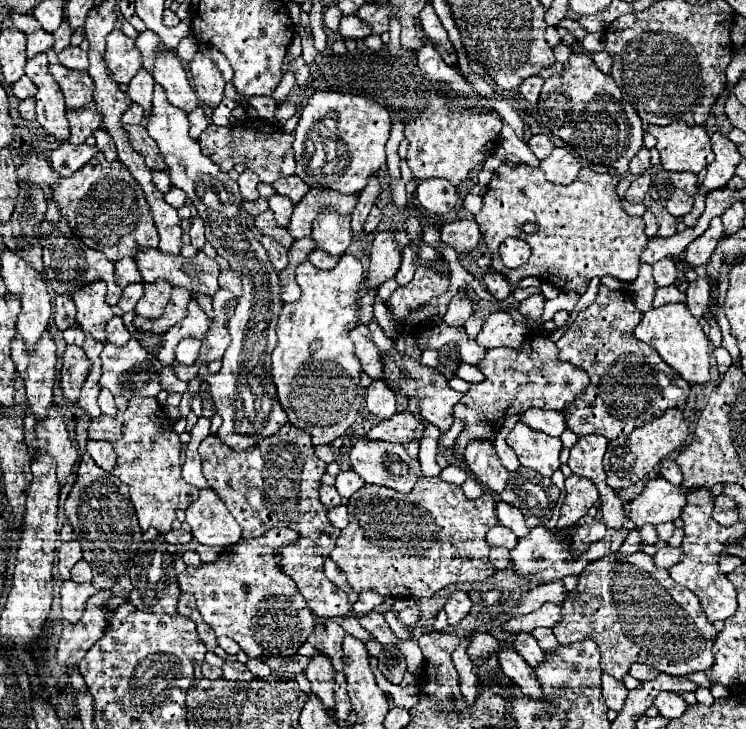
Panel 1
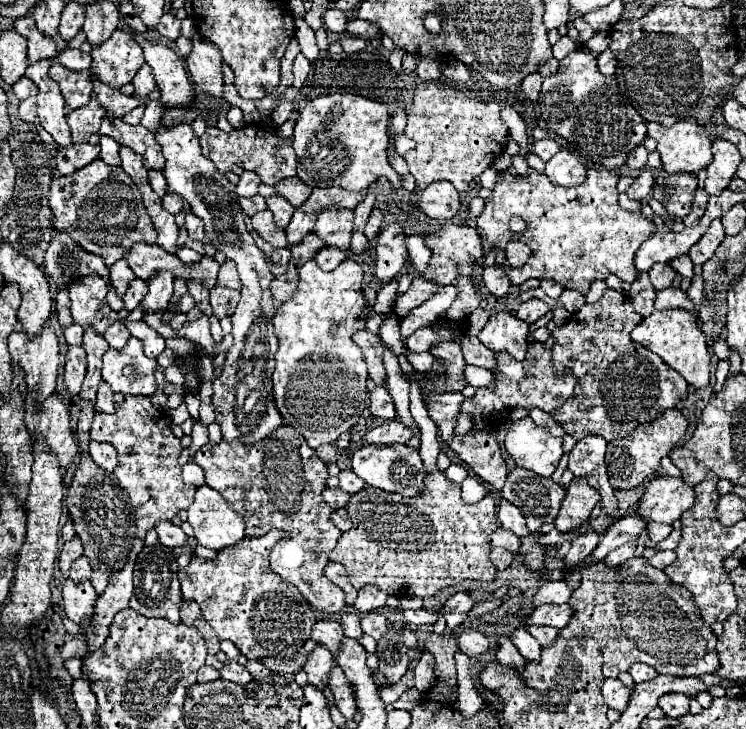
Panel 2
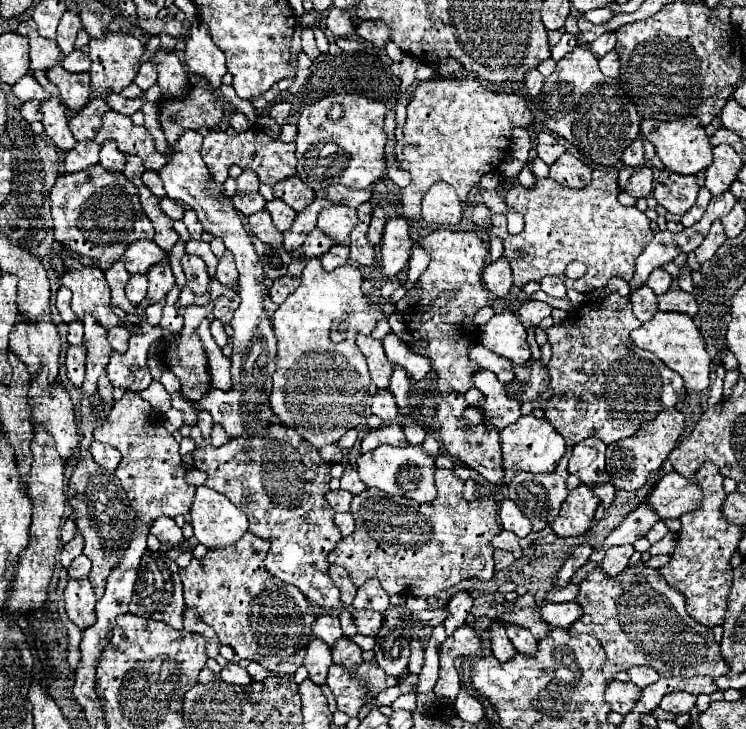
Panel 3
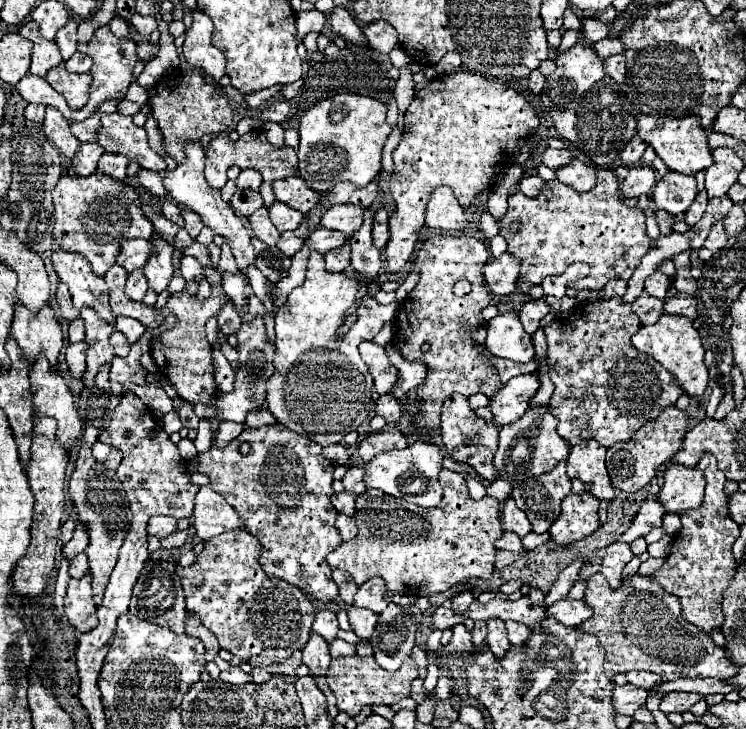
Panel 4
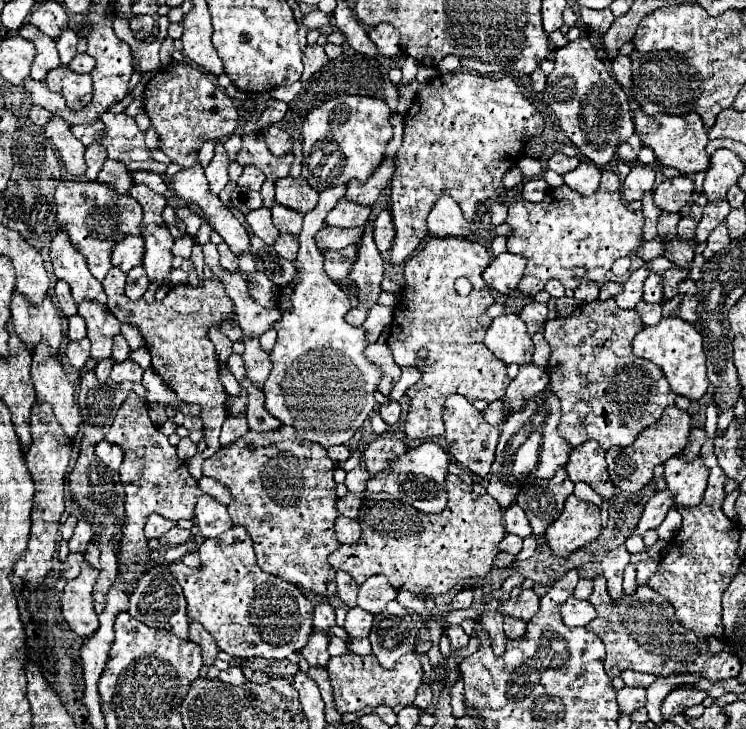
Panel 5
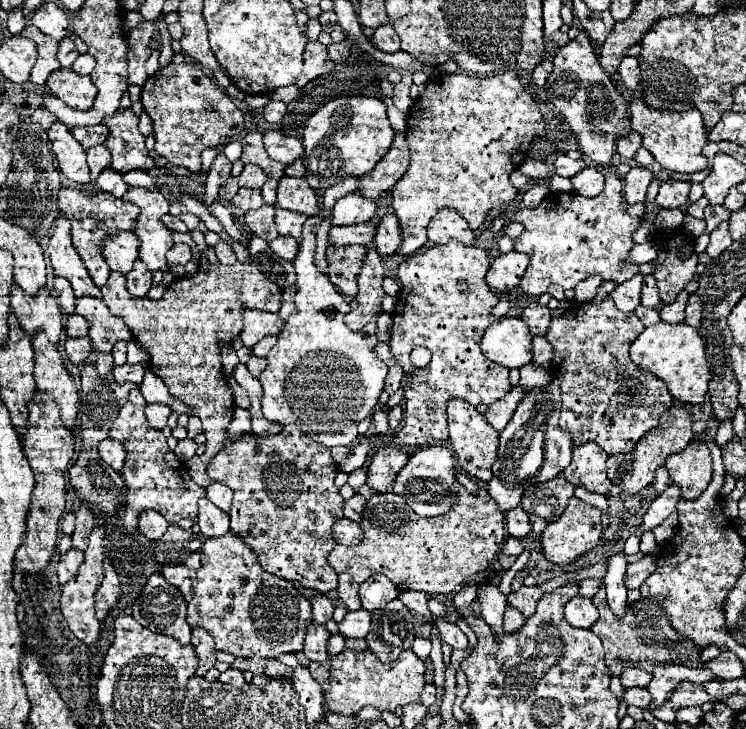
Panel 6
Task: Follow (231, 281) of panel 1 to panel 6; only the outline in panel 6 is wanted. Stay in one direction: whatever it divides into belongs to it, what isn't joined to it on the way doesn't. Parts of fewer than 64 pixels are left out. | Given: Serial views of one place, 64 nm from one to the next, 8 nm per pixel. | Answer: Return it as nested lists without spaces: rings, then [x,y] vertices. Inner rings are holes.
[[[220,240],[220,242],[214,246],[214,250],[216,250],[216,256],[218,256],[218,260],[220,260],[222,264],[226,264],[226,266],[236,264],[234,250],[232,250],[232,246],[230,246],[230,244],[226,244],[224,240]]]

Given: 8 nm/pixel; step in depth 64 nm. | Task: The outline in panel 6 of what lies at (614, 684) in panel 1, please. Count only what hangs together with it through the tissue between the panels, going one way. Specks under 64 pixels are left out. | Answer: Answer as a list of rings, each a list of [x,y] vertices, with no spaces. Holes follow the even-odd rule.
[[[626,688],[622,702],[626,706],[640,706],[640,708],[648,708],[650,704],[650,694],[646,688]]]

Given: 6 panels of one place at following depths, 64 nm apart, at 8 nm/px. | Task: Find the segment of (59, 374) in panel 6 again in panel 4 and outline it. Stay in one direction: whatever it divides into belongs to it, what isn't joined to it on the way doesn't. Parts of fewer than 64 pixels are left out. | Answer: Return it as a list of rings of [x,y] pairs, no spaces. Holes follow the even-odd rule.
[[[40,356],[40,358],[32,364],[32,368],[30,368],[30,386],[32,386],[34,412],[36,412],[36,414],[50,416],[50,418],[56,420],[56,424],[58,424],[56,440],[58,440],[58,444],[60,444],[66,452],[70,452],[70,448],[78,442],[78,436],[80,436],[80,430],[82,430],[82,422],[80,422],[78,412],[76,412],[74,396],[72,396],[70,388],[68,388],[66,382],[58,376],[58,370],[54,370],[44,356]]]

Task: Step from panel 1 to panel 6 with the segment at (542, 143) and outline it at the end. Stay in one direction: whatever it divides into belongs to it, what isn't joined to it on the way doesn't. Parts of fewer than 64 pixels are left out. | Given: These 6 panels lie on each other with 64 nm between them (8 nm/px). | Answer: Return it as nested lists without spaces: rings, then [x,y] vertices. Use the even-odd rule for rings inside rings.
[[[560,154],[560,156],[556,158],[556,162],[554,162],[554,172],[556,172],[558,176],[570,178],[570,176],[578,174],[584,166],[586,166],[584,160],[572,160],[572,158],[568,158],[566,154]]]

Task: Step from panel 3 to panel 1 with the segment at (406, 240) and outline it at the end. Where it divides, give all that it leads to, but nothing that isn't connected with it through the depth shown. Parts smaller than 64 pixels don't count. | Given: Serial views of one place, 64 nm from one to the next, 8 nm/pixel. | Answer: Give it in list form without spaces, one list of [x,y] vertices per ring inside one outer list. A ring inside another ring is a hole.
[[[378,232],[372,242],[372,252],[370,252],[370,272],[366,276],[366,288],[374,290],[382,282],[394,278],[394,274],[400,268],[400,252],[398,244],[394,242],[392,232]]]

